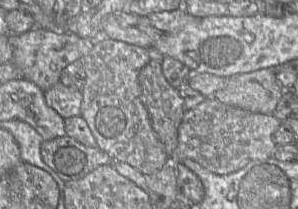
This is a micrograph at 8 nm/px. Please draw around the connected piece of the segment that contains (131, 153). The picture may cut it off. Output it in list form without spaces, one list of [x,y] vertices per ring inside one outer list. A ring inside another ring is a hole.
[[[100,37],[81,59],[85,83],[81,90],[80,116],[92,132],[96,147],[106,152],[114,161],[127,163],[145,176],[161,170],[169,159],[141,100],[139,72],[152,58],[150,49]]]

